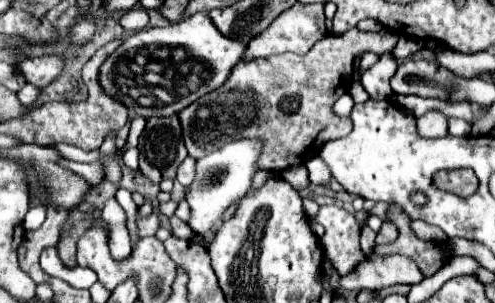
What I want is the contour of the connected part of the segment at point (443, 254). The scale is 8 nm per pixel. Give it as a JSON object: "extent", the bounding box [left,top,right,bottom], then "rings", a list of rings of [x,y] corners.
{"extent":[373,204,453,276],"rings":[[[389,204],[387,210],[387,220],[393,222],[399,228],[399,238],[391,244],[381,244],[375,246],[373,252],[383,256],[383,254],[403,254],[417,262],[421,272],[425,276],[433,276],[437,270],[445,266],[445,258],[451,258],[453,252],[445,246],[445,242],[433,242],[433,240],[423,240],[417,238],[415,232],[411,230],[411,218],[407,218],[407,212],[399,208],[399,204]]]}

